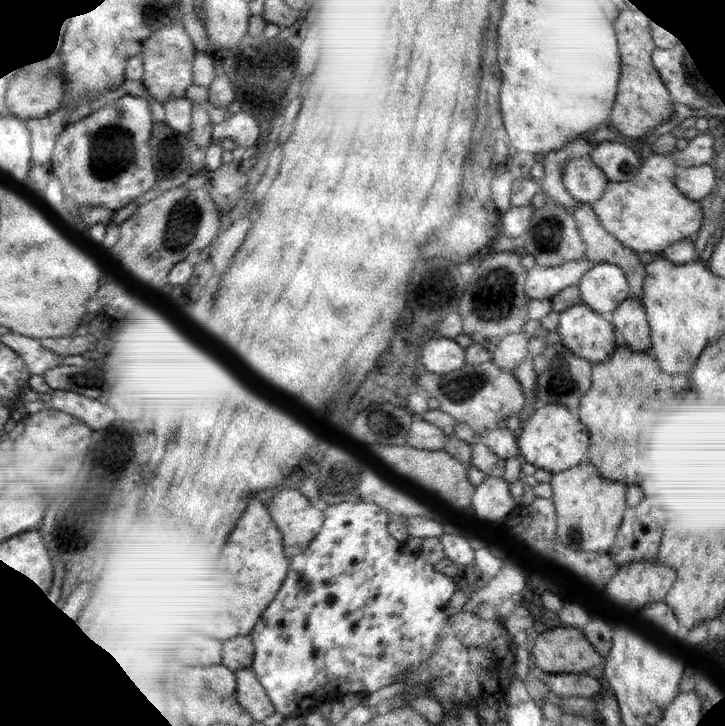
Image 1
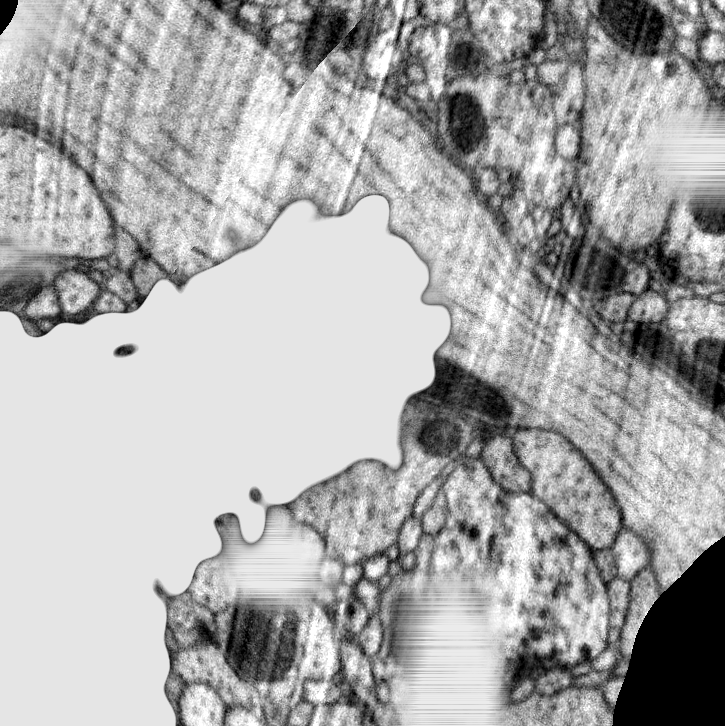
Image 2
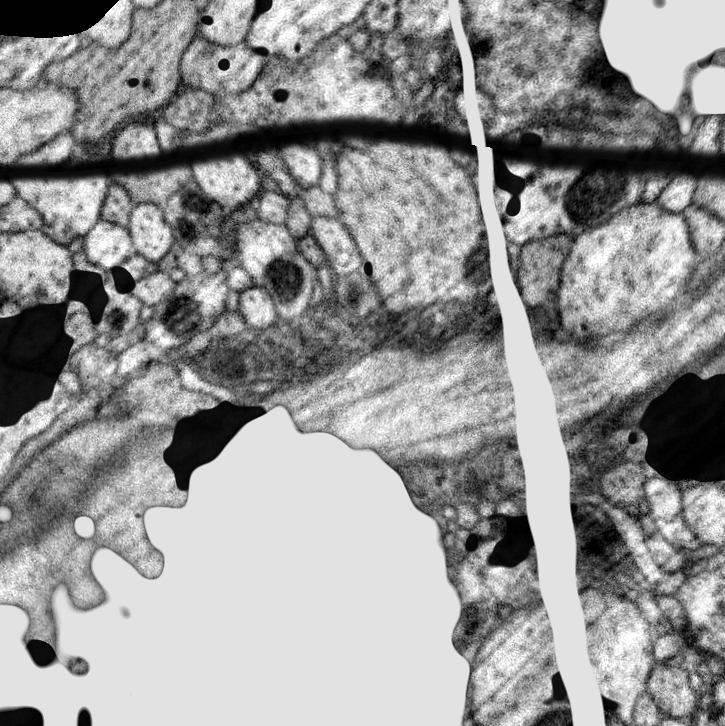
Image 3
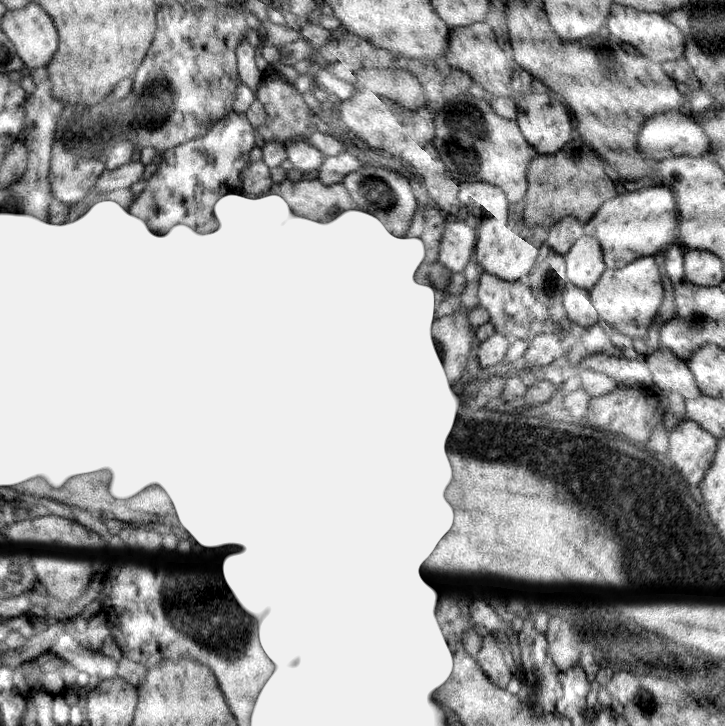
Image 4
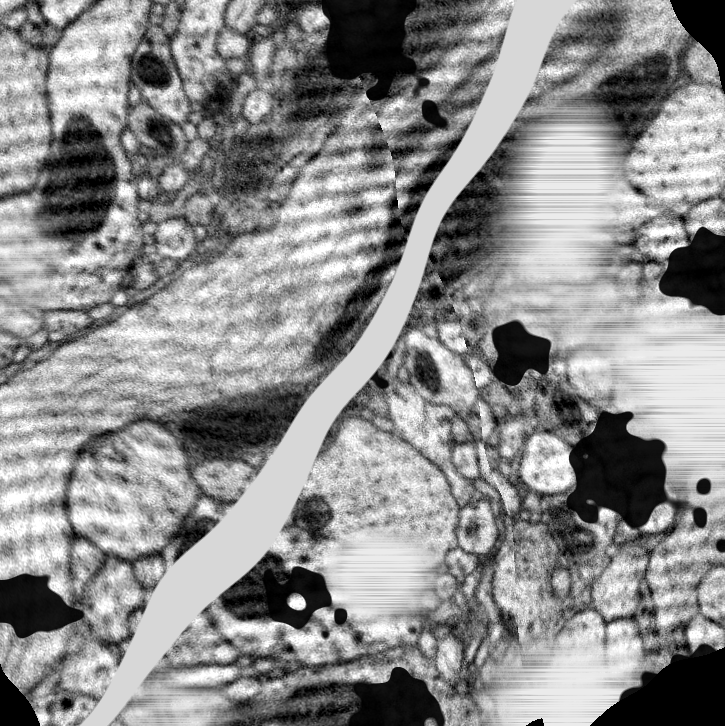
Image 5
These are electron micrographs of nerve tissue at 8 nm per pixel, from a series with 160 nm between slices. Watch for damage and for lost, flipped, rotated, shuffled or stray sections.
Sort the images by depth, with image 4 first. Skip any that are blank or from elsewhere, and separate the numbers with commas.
4, 5, 3, 1, 2

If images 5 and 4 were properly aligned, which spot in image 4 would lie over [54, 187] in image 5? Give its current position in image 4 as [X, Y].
[198, 623]

